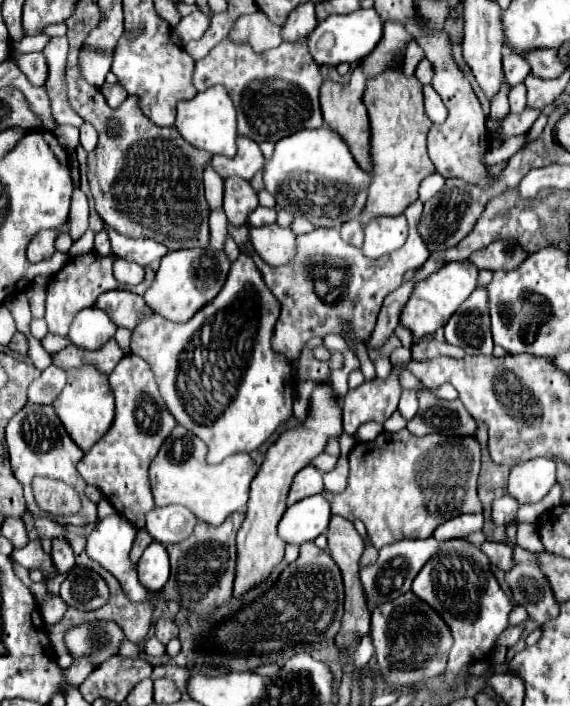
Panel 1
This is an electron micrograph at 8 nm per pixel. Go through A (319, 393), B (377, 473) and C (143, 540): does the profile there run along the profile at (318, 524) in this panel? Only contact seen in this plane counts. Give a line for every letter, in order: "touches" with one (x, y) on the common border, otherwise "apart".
A: touches (277, 527)
B: touches (328, 503)
C: apart

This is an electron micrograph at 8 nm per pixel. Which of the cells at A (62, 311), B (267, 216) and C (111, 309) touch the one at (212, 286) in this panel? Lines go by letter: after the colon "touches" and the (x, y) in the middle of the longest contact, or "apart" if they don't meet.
A: touches (152, 281)
B: apart
C: touches (145, 302)

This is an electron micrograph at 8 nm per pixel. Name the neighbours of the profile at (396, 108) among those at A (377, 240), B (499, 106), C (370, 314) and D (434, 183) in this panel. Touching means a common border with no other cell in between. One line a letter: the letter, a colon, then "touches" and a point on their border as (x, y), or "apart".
A: touches (383, 216)
B: apart
C: touches (408, 205)
D: touches (421, 182)

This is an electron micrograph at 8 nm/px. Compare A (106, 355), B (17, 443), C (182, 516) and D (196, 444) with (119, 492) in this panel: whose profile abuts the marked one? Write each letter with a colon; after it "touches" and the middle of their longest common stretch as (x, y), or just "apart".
A: touches (117, 364)
B: touches (76, 467)
C: touches (146, 515)
D: touches (150, 465)

